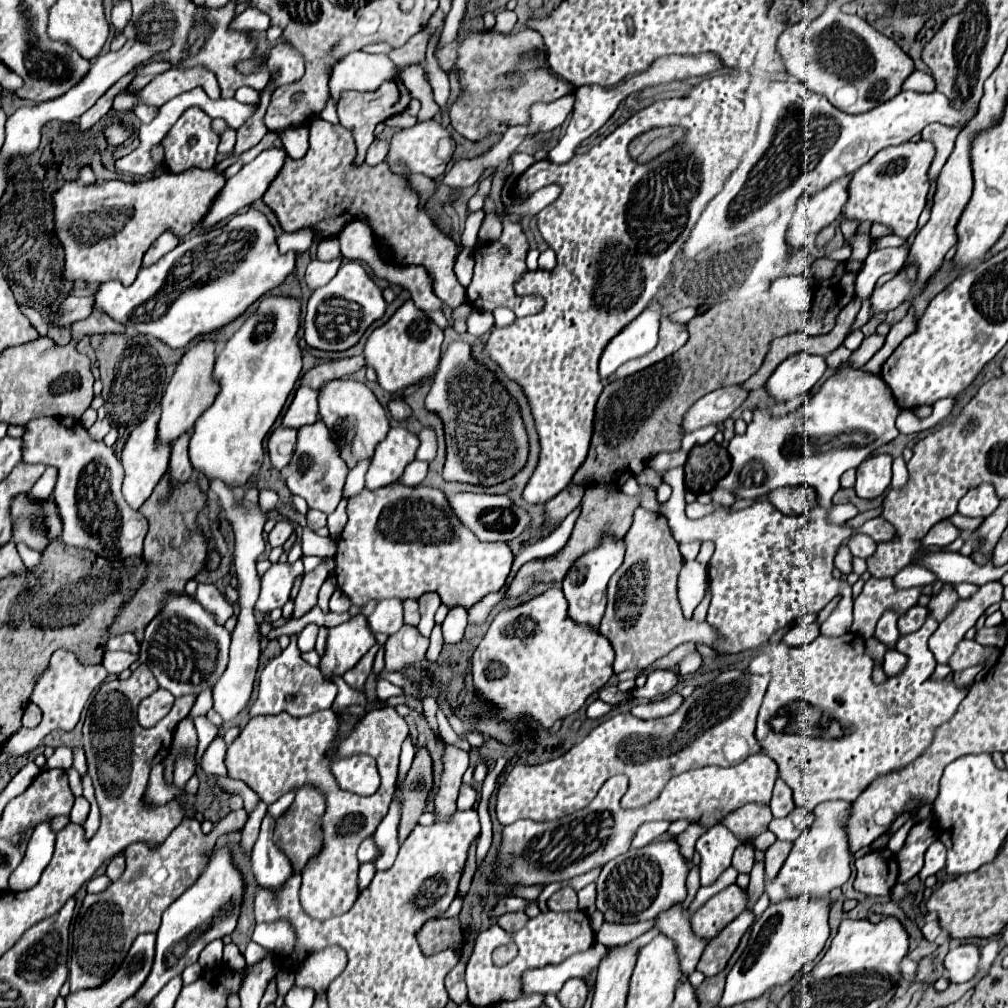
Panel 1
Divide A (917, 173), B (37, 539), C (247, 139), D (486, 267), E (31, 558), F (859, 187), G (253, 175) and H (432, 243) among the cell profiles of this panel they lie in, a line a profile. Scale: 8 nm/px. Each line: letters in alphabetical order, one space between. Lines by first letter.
A F
B
C
D
E
G
H

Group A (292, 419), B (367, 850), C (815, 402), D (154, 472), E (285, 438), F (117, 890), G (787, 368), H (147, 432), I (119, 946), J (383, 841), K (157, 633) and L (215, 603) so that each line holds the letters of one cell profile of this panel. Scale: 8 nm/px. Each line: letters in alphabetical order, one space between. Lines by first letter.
A
B
C
D H
E
F I
G
J
K
L

